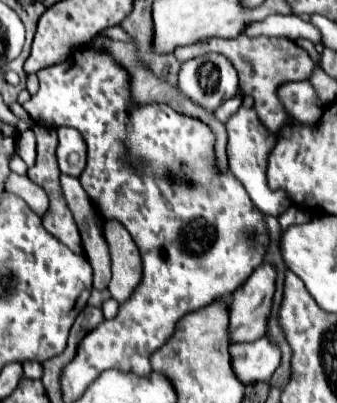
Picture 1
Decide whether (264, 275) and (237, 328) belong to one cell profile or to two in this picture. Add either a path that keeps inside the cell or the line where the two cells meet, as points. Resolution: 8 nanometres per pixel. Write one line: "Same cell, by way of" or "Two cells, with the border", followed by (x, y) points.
Same cell, by way of (249, 306)

